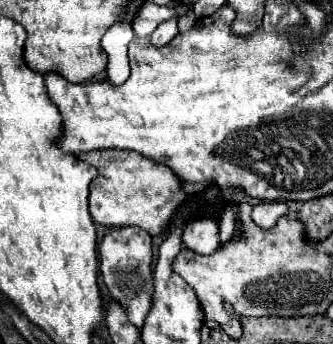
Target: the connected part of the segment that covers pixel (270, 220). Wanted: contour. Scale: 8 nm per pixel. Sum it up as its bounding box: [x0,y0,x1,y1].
[251,202,289,228]

